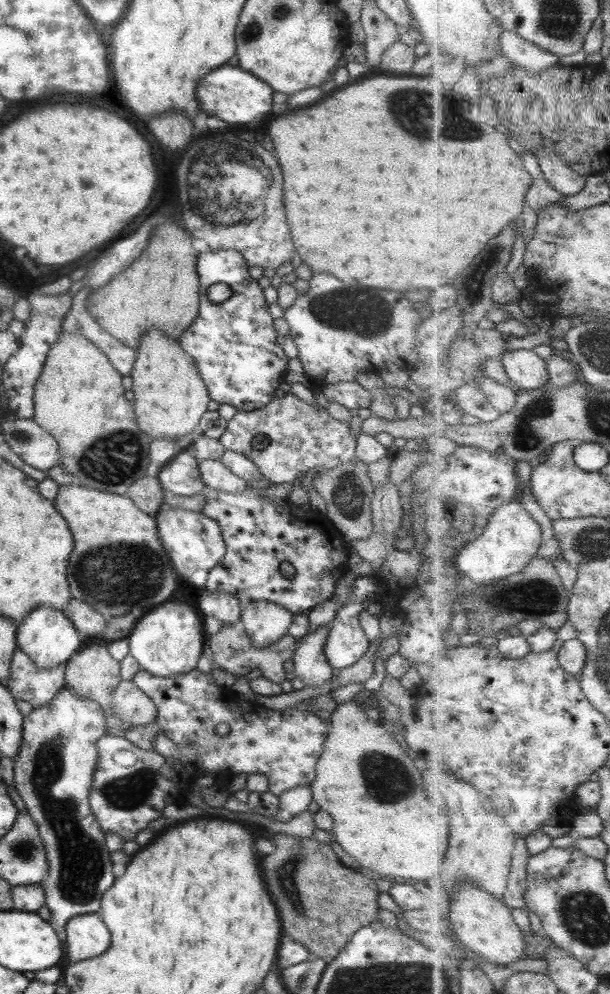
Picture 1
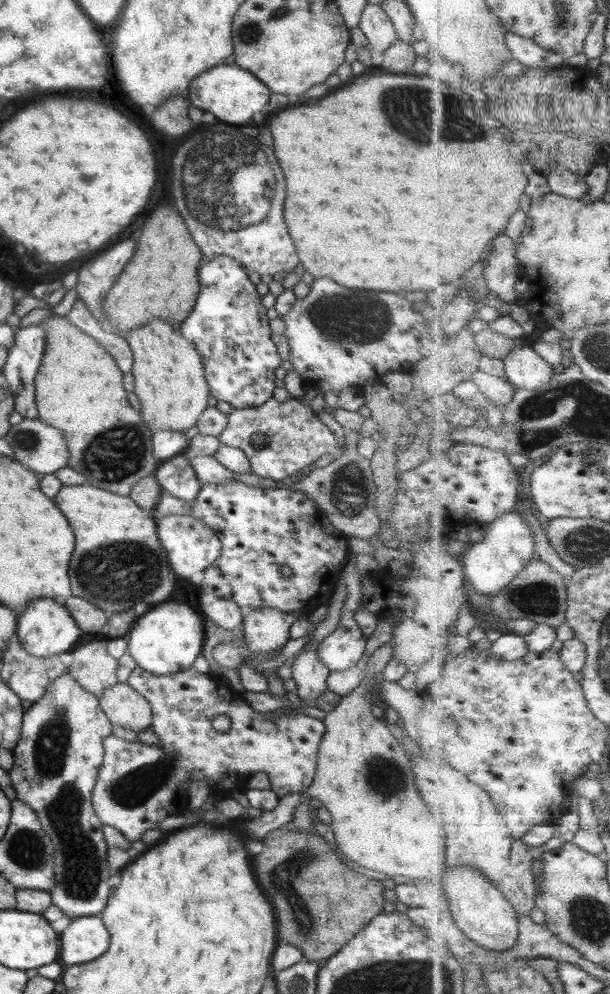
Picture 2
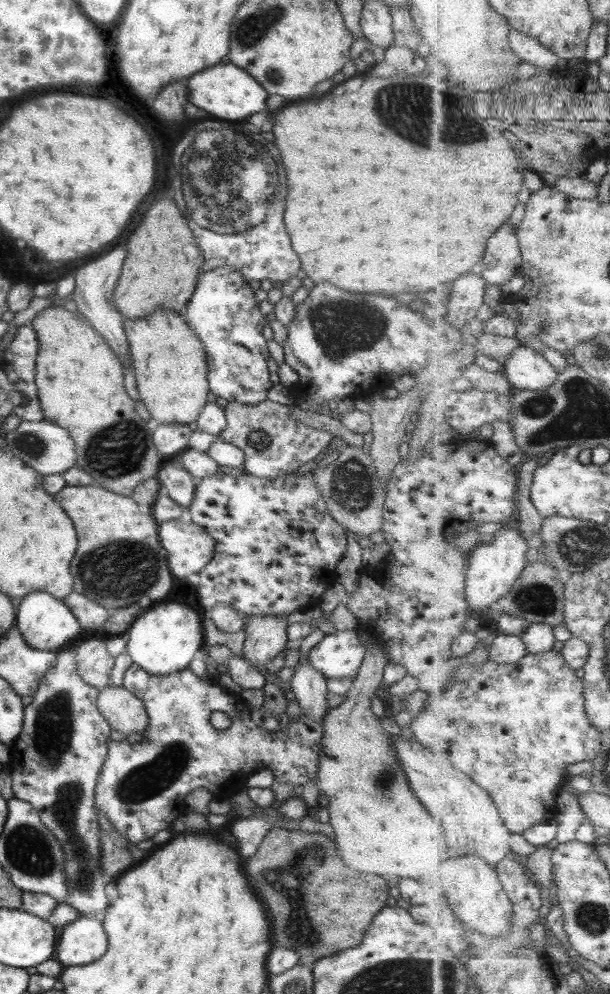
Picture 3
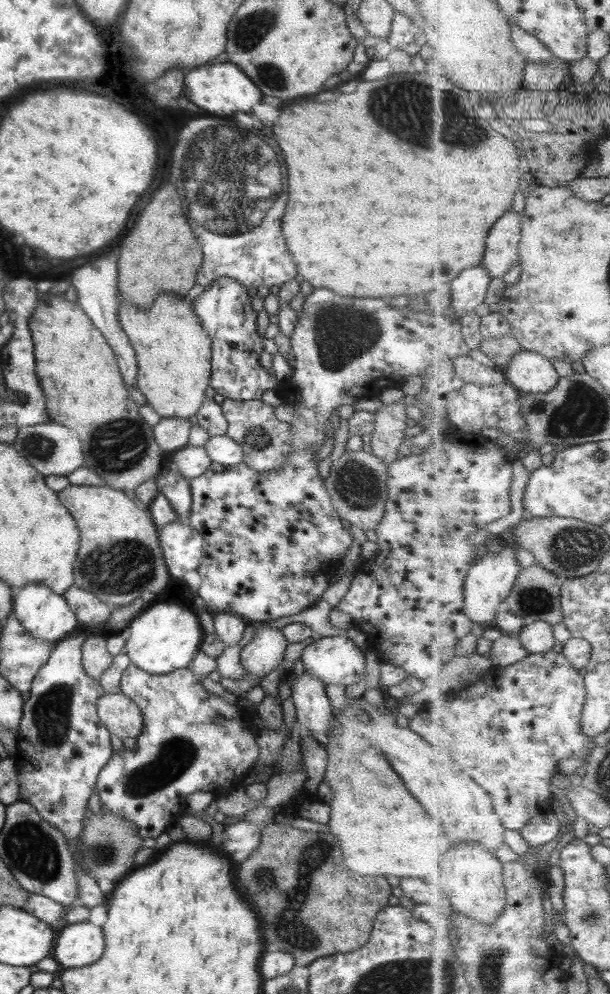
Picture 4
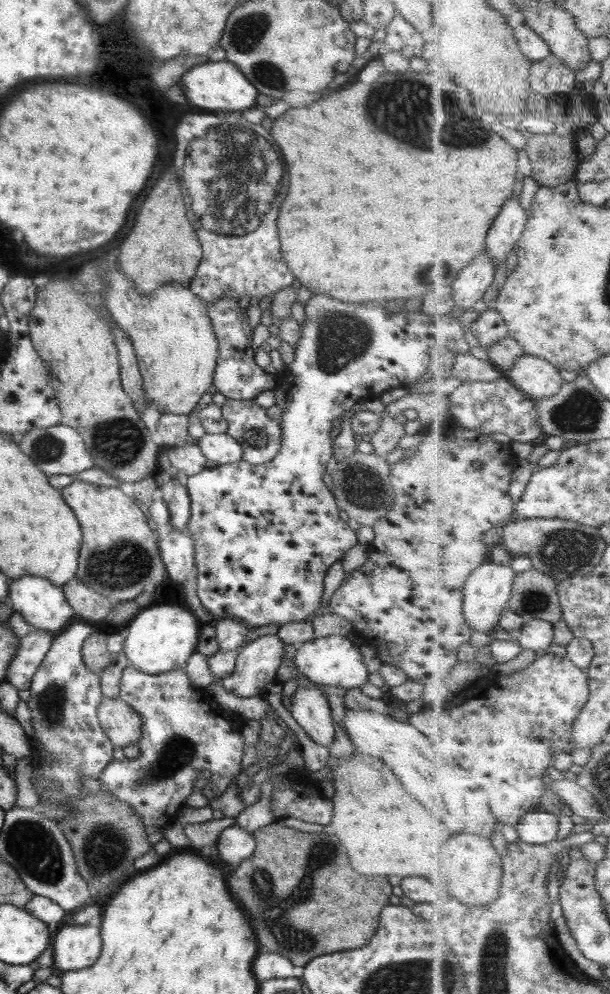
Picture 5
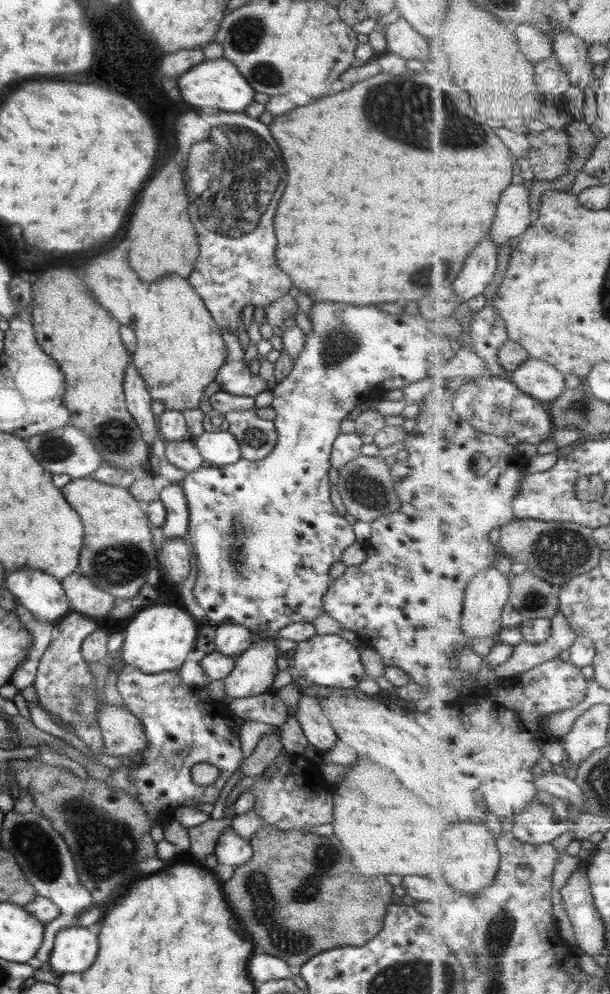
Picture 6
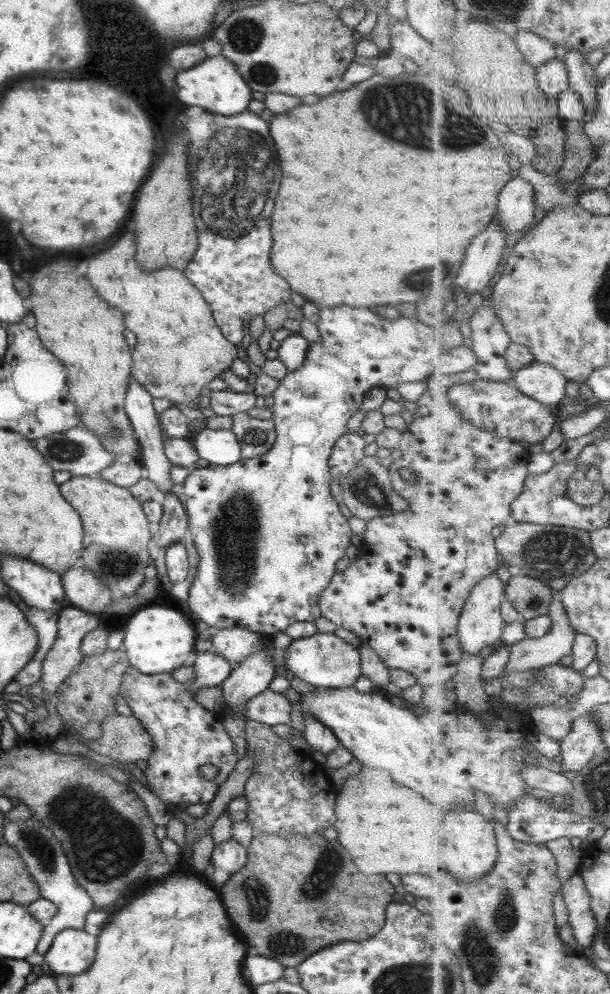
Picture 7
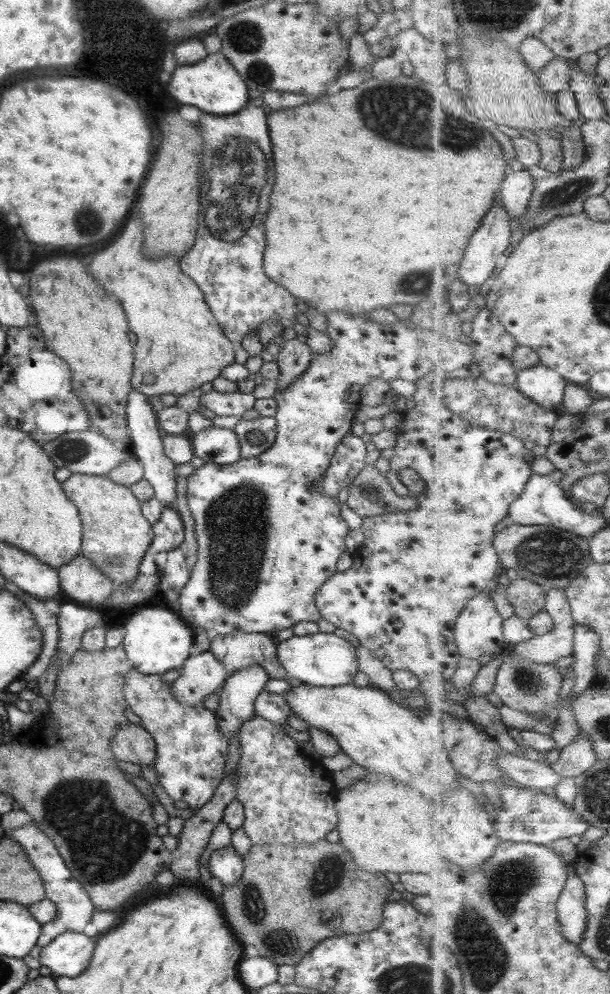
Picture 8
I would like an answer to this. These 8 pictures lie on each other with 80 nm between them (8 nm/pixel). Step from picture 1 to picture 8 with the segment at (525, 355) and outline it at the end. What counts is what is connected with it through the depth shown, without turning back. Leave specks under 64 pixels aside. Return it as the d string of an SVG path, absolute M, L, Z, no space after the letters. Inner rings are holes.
M541 364L518 371L518 381L516 384L515 387L517 389L531 400L537 402L537 404L543 406L543 408L546 408L548 411L560 411L564 404L564 394L566 393L566 386L569 382L557 370Z

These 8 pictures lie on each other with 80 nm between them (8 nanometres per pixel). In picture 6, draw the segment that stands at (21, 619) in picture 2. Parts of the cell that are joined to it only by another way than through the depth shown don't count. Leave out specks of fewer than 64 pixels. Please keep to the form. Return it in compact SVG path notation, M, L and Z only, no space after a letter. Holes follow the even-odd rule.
M17 568L5 572L3 586L37 620L55 626L64 614L70 610L67 596L63 592L60 580L31 568Z

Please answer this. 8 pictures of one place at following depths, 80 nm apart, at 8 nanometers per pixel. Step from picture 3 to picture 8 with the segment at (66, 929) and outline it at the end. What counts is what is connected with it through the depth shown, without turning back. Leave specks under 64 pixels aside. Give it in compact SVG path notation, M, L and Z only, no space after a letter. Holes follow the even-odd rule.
M81 932L58 934L40 948L38 962L49 970L52 978L75 978L87 969L95 938Z

